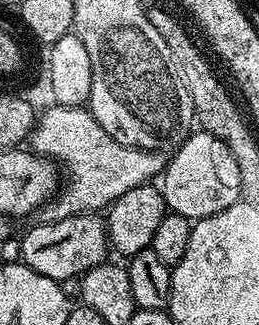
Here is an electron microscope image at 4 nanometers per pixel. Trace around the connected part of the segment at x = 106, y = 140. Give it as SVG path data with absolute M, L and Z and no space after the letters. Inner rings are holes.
M50 106L38 112L29 136L30 150L58 164L65 180L55 198L43 204L41 215L44 220L102 212L129 189L145 186L162 176L168 161L164 152L126 147L121 141L113 141L113 137L97 125L86 106Z

